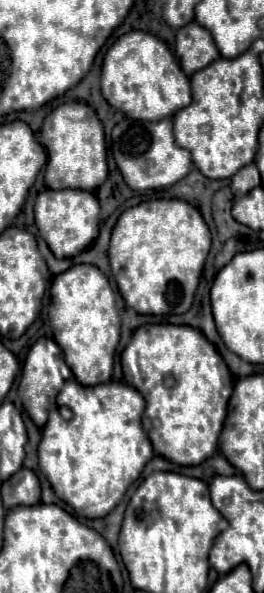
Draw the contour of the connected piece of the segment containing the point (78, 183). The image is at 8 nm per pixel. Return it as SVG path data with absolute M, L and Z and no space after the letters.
M66 102L54 108L40 128L40 144L48 152L46 164L46 186L50 190L62 188L80 188L96 190L108 176L106 166L106 146L104 146L104 128L96 112L84 102Z

